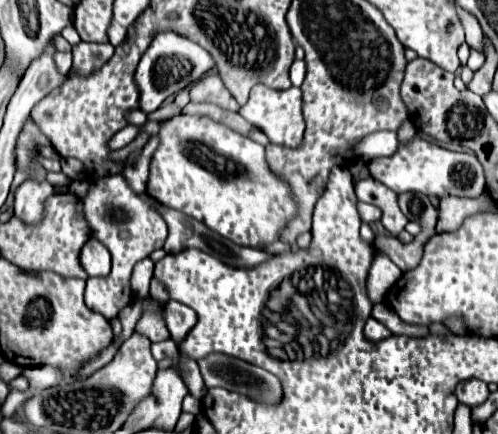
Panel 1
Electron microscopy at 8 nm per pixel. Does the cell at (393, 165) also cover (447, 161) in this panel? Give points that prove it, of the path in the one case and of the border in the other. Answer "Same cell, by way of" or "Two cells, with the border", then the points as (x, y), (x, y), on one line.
Same cell, by way of (424, 180)

